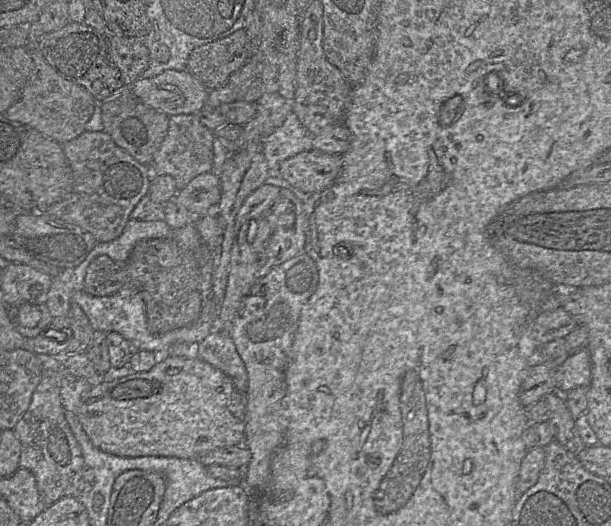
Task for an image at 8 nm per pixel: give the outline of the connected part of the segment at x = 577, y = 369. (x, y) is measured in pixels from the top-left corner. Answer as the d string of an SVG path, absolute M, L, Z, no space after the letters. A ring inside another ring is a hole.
M587 349L570 355L556 369L556 390L567 393L576 387L589 387L592 379L591 358Z

